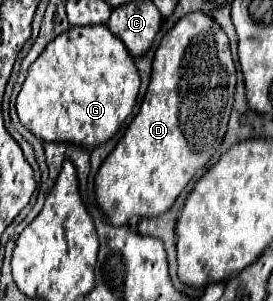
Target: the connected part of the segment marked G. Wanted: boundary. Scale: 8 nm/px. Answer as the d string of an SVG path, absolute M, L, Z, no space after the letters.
M105 25L69 27L31 63L17 95L17 115L43 141L67 141L93 149L117 133L131 113L137 93L137 67L117 35Z

